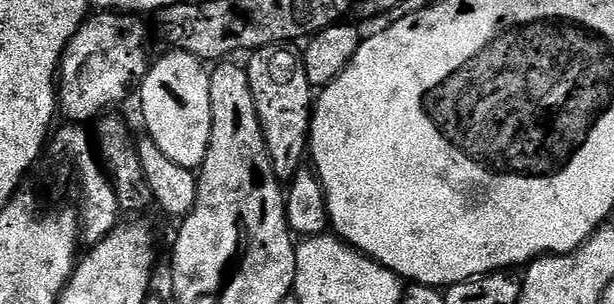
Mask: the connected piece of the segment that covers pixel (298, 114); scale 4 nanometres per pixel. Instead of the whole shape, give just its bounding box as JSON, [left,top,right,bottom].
[245,46,313,182]

